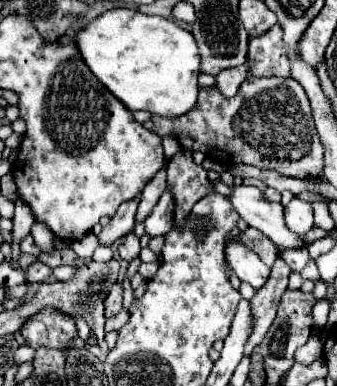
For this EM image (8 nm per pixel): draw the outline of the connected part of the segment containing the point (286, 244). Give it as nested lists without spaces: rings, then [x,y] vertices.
[[[234,184],[232,194],[228,198],[234,210],[238,212],[238,216],[244,222],[248,222],[248,226],[268,236],[278,248],[302,248],[304,246],[300,236],[286,228],[282,204],[268,202],[256,186]]]

